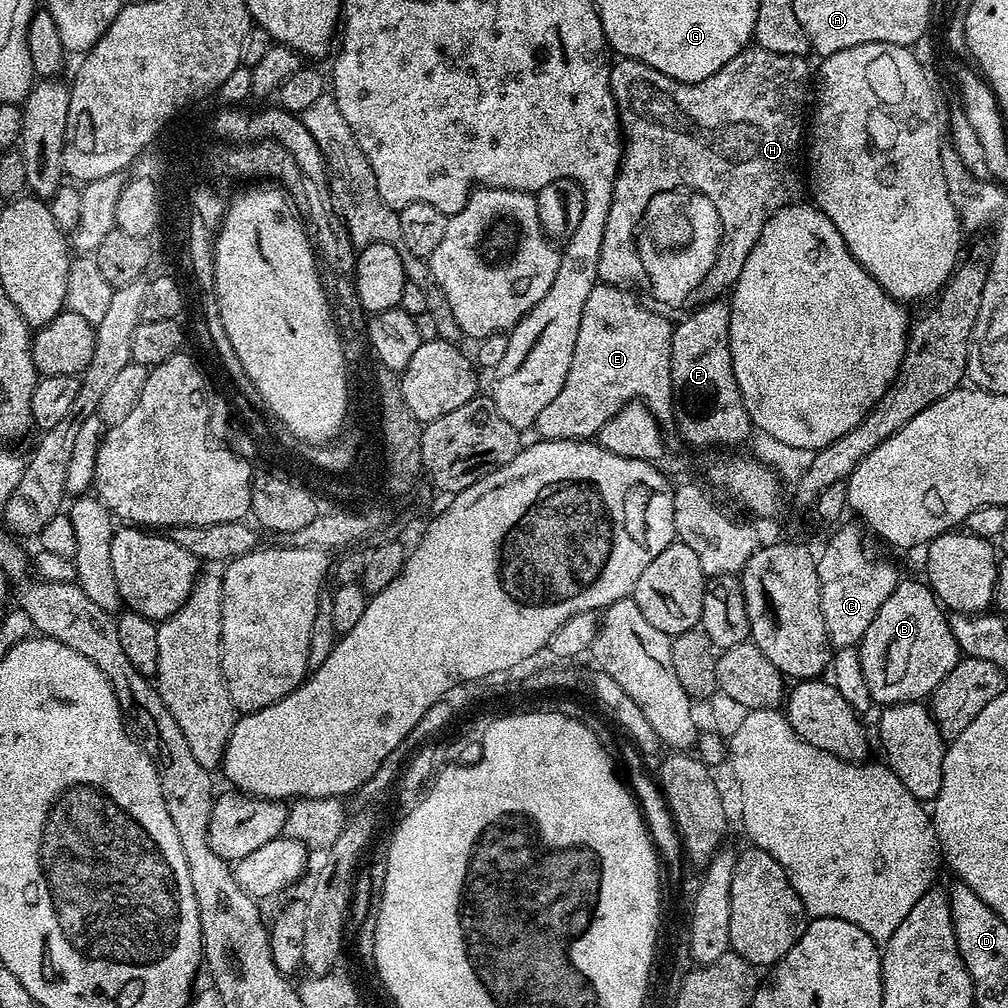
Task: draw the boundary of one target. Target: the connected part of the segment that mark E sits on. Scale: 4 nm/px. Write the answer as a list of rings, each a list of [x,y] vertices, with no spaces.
[[[597,282],[594,290],[590,290],[590,298],[586,298],[586,306],[582,309],[578,342],[574,342],[574,358],[570,358],[566,382],[562,382],[562,390],[558,390],[558,395],[536,419],[534,432],[537,432],[535,435],[539,439],[591,441],[598,436],[606,422],[632,401],[643,401],[660,422],[673,419],[670,366],[673,321],[656,312],[655,307],[647,303],[639,304],[631,294],[623,287],[603,282]]]

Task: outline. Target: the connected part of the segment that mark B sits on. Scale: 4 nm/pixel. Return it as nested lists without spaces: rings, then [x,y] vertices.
[[[923,579],[904,580],[882,602],[858,649],[866,686],[877,705],[911,704],[931,697],[962,653],[948,625],[949,613]]]

